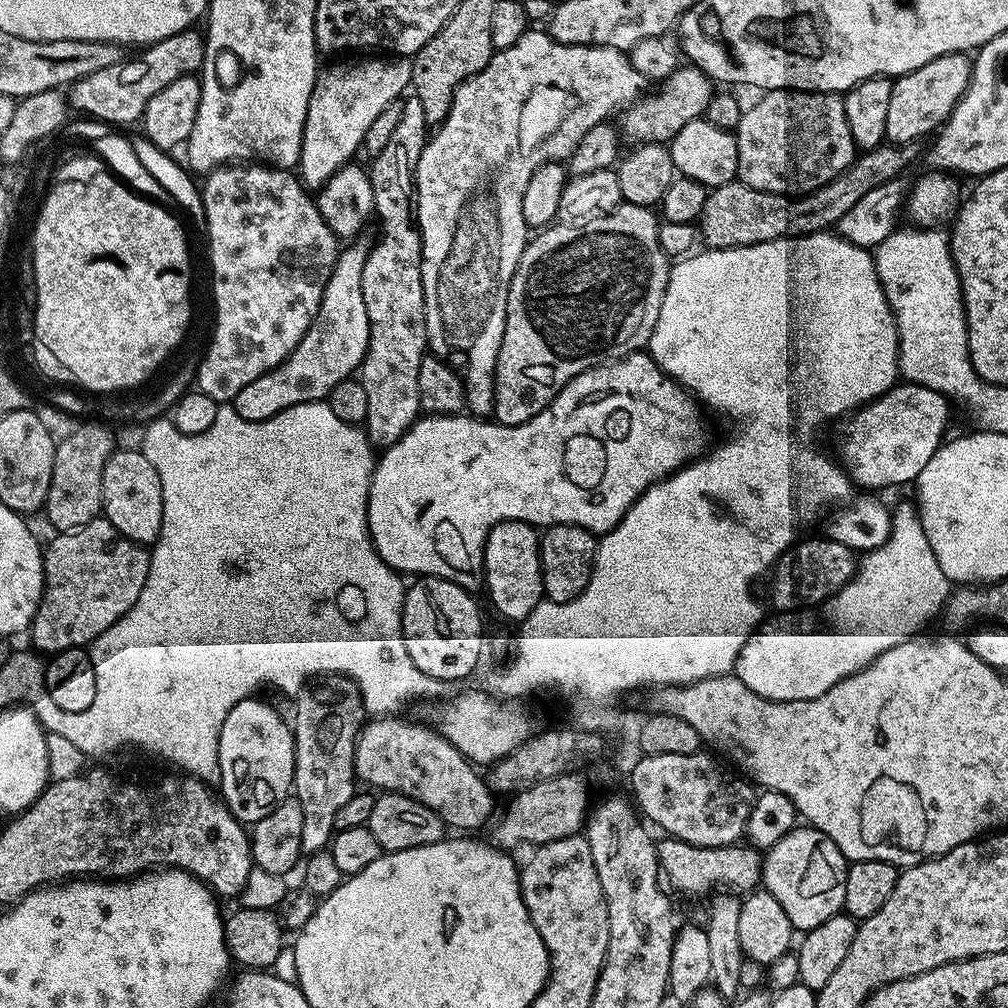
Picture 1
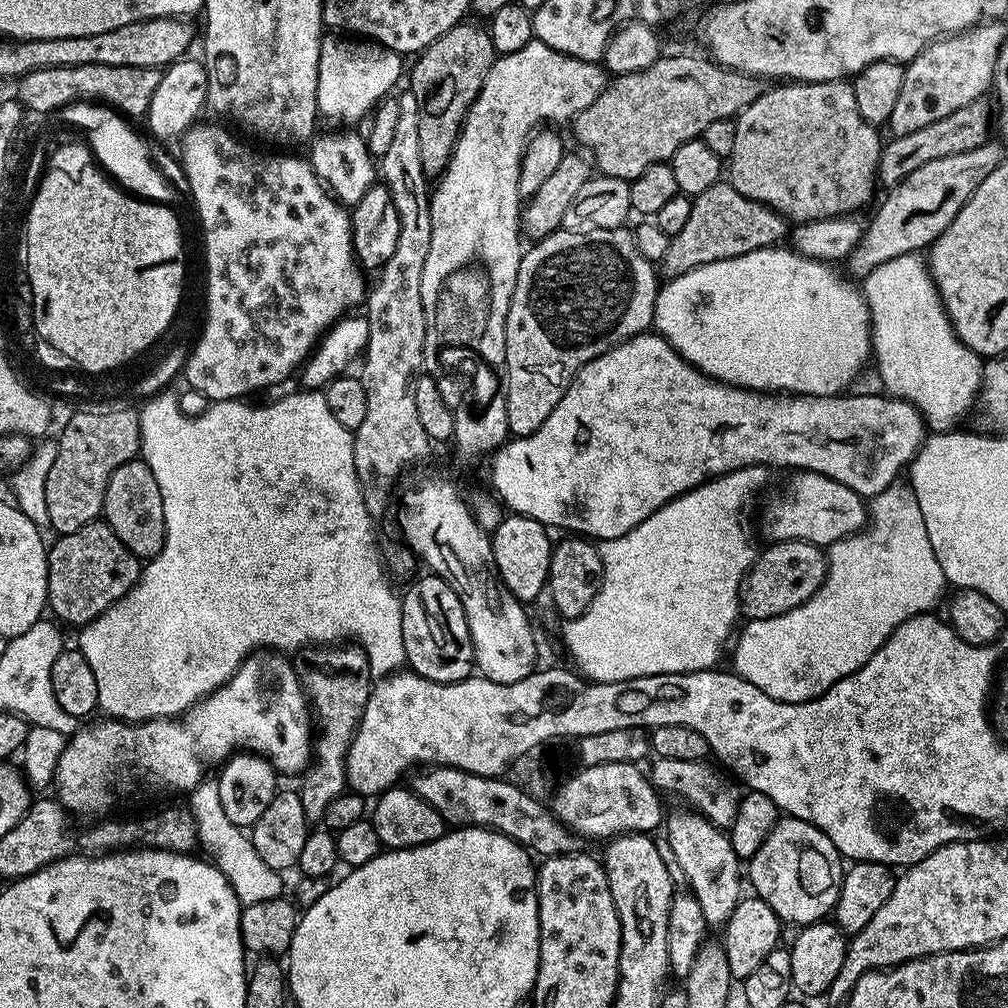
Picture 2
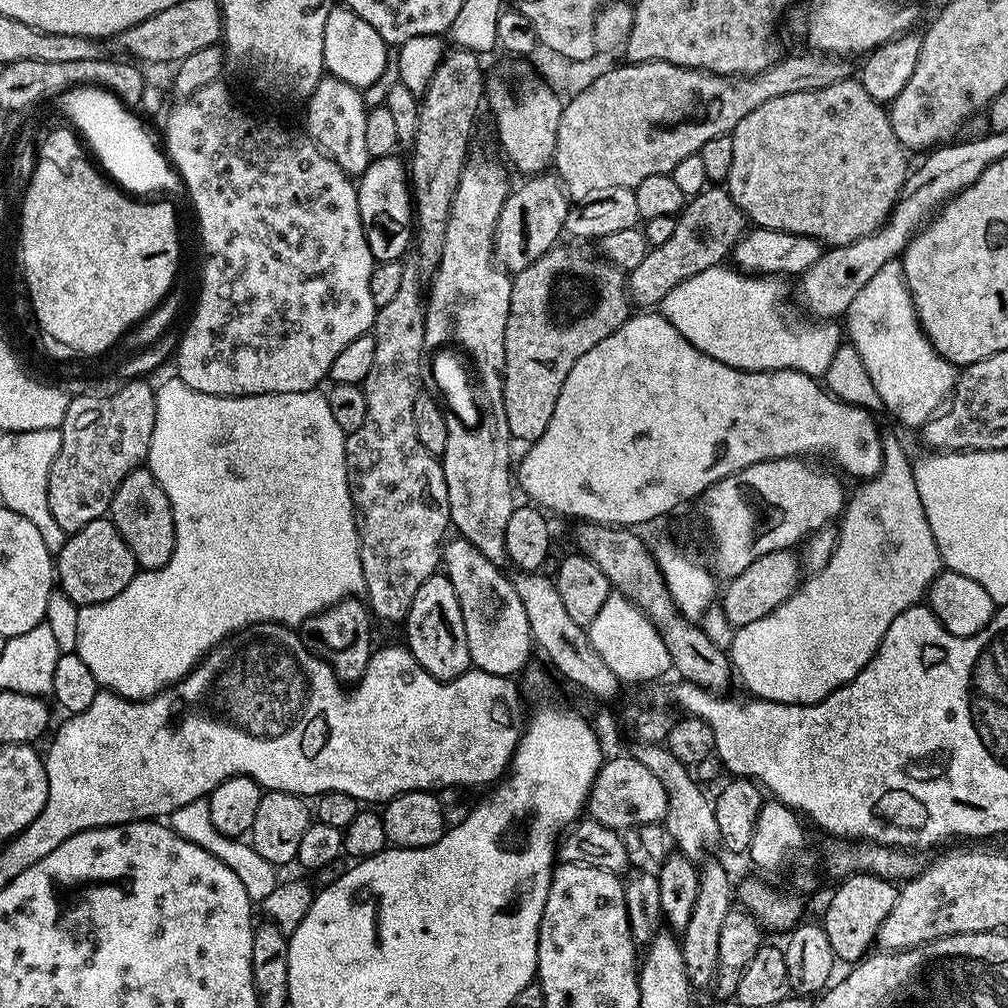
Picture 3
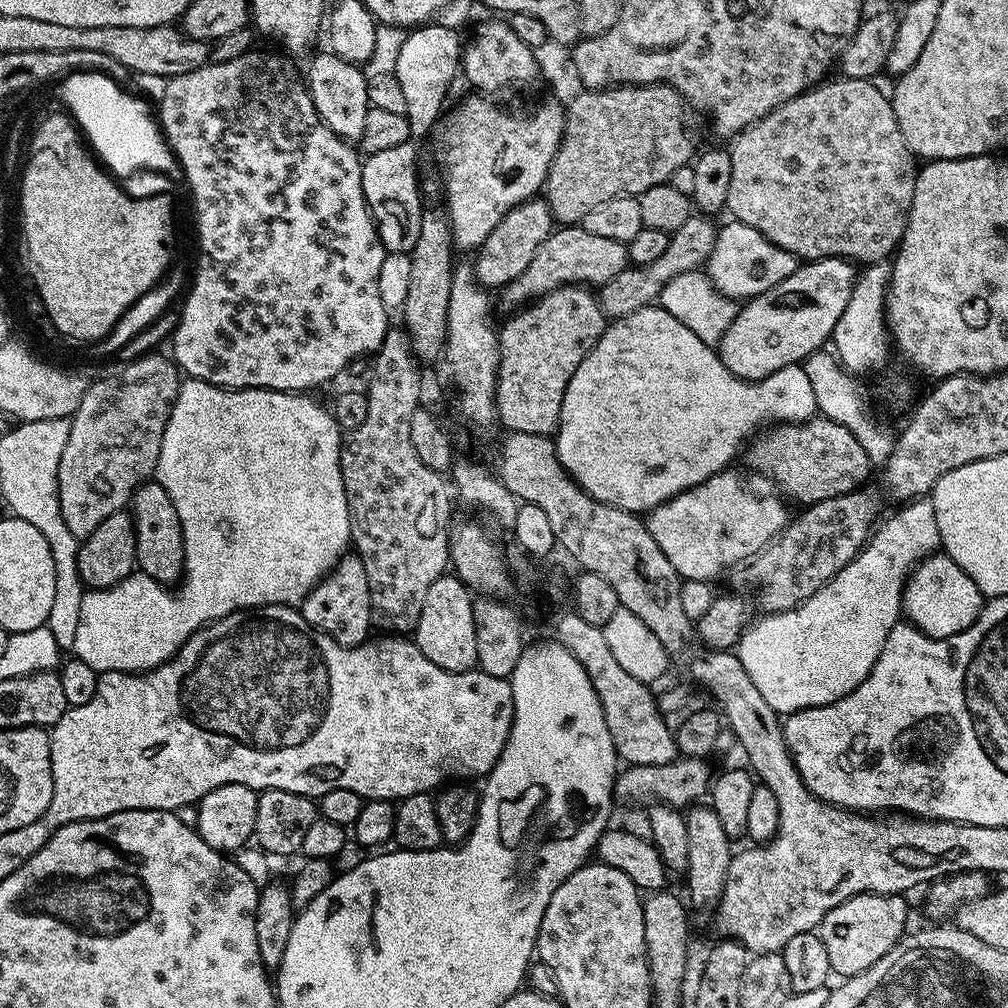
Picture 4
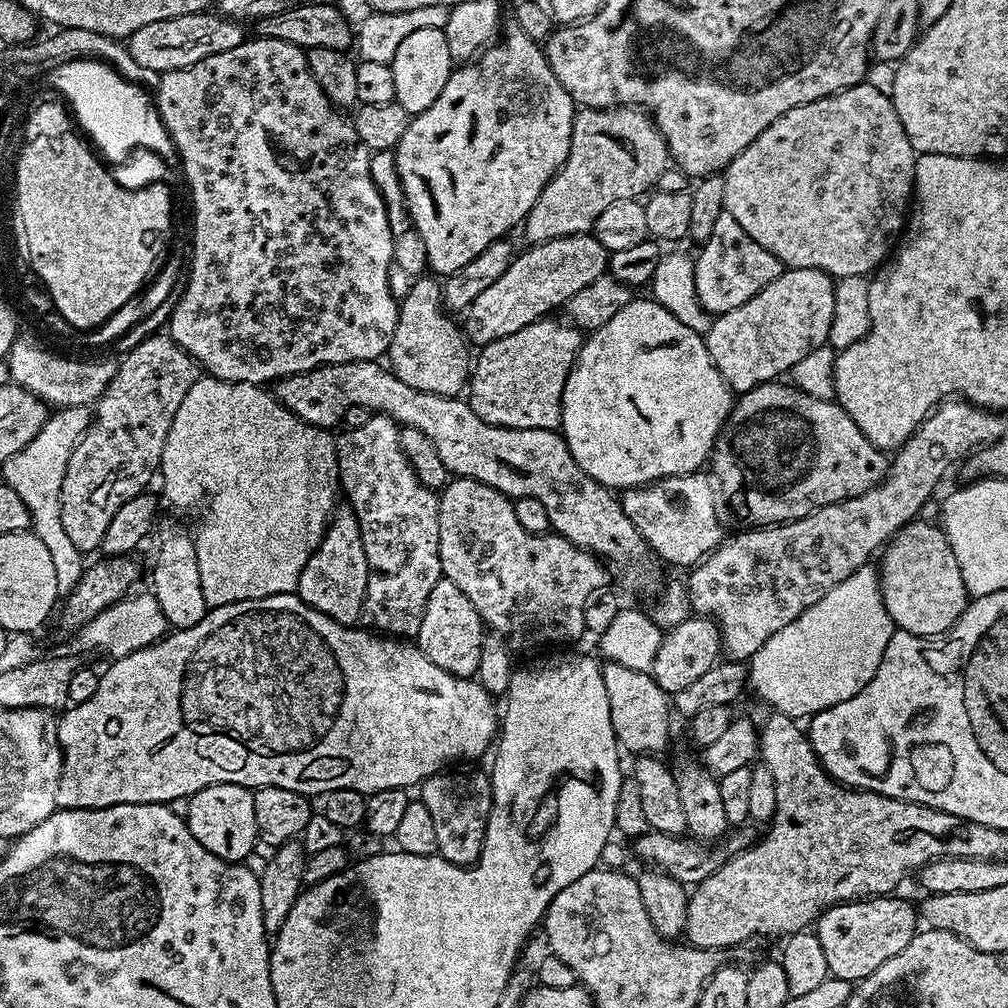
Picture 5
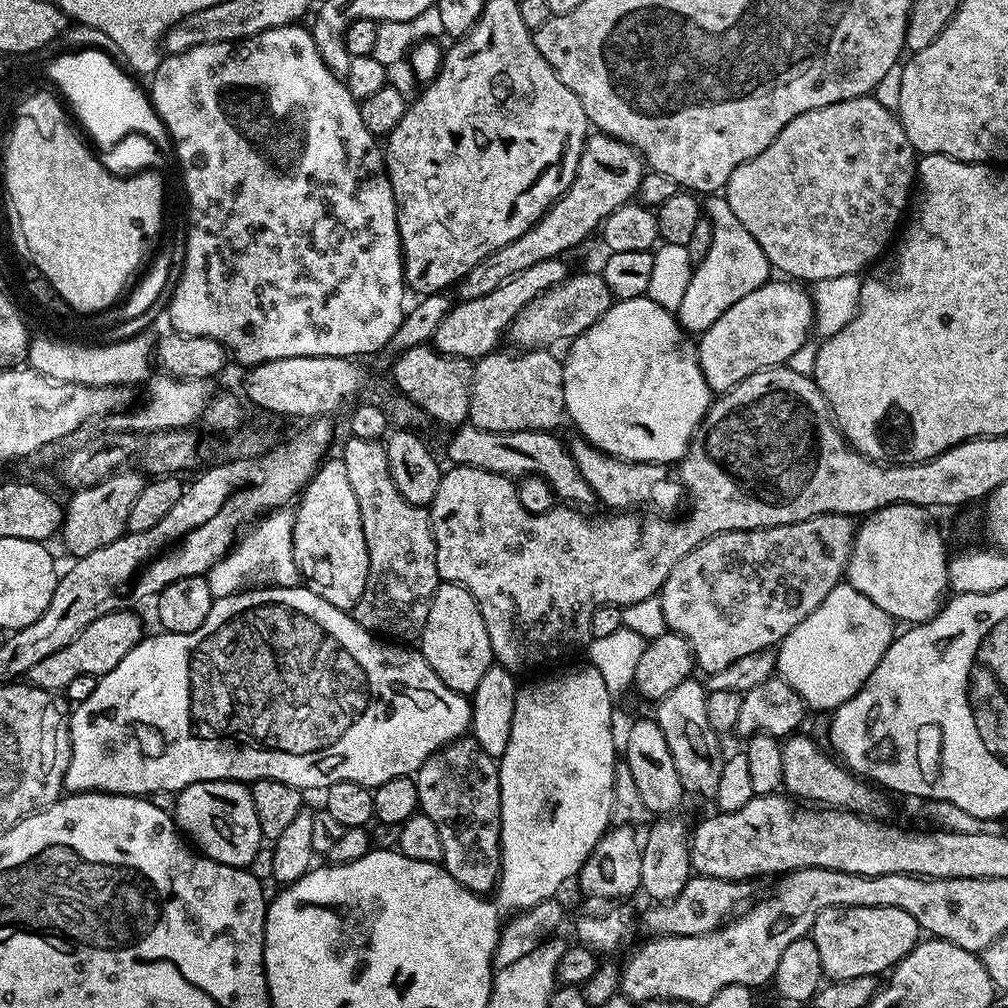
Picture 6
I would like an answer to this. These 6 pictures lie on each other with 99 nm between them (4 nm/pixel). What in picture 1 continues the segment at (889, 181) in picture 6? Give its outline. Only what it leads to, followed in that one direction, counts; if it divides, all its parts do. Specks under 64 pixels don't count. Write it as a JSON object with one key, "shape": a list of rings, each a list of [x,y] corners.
{"shape":[[[768,90],[757,104],[745,107],[740,125],[736,127],[738,142],[738,170],[742,183],[754,190],[803,194],[826,186],[826,182],[842,174],[856,161],[858,149],[846,122],[843,95],[834,92],[798,92],[795,90]]]}

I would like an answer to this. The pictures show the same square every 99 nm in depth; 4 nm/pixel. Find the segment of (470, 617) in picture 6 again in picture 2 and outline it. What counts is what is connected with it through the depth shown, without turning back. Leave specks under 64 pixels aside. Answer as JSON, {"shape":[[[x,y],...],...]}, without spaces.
{"shape":[[[424,574],[421,580],[415,580],[411,581],[413,584],[409,586],[408,593],[403,593],[400,602],[402,646],[407,667],[439,684],[468,679],[473,675],[476,655],[460,596],[435,574]]]}

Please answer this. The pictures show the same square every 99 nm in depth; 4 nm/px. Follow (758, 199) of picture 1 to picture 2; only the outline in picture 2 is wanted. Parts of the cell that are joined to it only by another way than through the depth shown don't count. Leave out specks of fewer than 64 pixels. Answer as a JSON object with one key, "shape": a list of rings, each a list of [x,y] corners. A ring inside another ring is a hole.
{"shape":[[[981,98],[966,106],[958,106],[954,114],[946,114],[946,118],[938,118],[938,122],[930,122],[930,126],[922,126],[922,130],[914,130],[914,134],[892,136],[880,149],[880,170],[878,180],[885,189],[893,188],[898,182],[910,178],[914,170],[926,166],[926,162],[934,162],[934,158],[946,158],[950,154],[966,154],[978,146],[989,143],[988,131],[994,128],[994,108],[987,99]],[[721,182],[710,186],[710,190],[702,190],[702,194],[692,197],[690,219],[686,221],[683,230],[678,230],[668,241],[668,249],[662,261],[662,272],[671,278],[686,274],[691,268],[697,268],[710,262],[722,262],[726,258],[738,258],[742,254],[750,254],[754,250],[771,248],[779,245],[780,240],[789,235],[790,224],[783,214],[776,212],[770,206],[758,202],[754,198],[746,198],[746,194],[738,194],[731,182]]]}

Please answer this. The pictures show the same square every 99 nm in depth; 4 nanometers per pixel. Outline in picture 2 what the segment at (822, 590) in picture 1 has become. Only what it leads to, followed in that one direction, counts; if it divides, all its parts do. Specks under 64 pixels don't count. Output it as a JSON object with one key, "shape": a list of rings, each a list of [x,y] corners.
{"shape":[[[778,540],[767,546],[769,548],[765,552],[761,551],[757,555],[744,577],[743,584],[738,589],[740,606],[748,620],[774,618],[802,606],[802,602],[806,602],[820,589],[828,573],[828,557],[821,545],[811,544],[805,540]]]}

